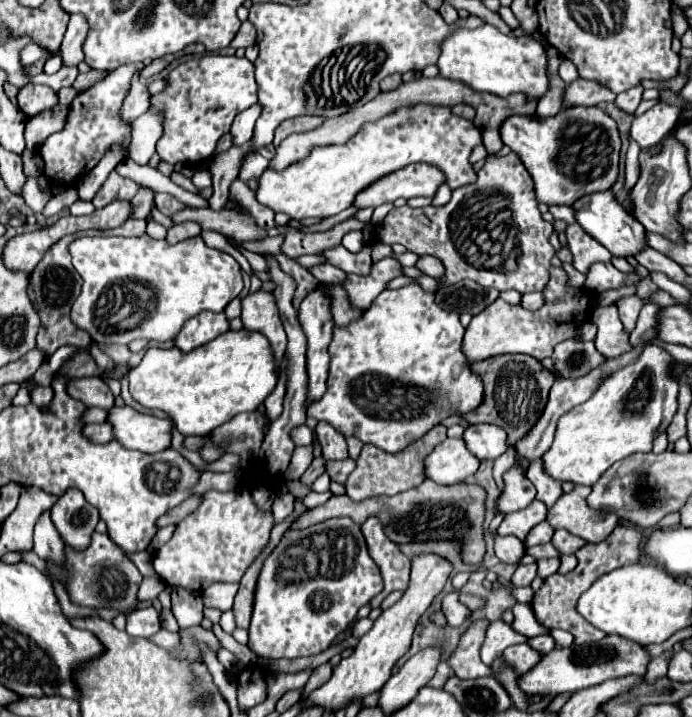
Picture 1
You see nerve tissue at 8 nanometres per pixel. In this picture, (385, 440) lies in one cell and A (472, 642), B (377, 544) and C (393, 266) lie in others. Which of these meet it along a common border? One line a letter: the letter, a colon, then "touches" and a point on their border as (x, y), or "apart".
A: apart
B: apart
C: touches (374, 299)

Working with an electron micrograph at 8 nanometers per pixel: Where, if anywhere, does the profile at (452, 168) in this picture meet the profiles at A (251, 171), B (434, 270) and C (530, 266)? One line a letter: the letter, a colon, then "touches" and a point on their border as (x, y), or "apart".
A: touches (262, 172)
B: apart
C: touches (467, 183)

